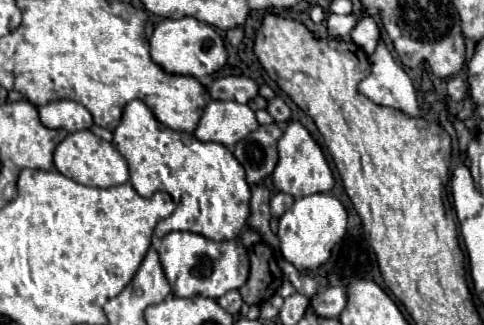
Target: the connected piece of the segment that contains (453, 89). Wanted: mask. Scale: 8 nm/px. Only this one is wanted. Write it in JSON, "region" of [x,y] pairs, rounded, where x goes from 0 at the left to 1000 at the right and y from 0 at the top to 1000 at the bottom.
{"region":[[[946,231],[946,237],[926,243],[926,298],[934,311],[955,311],[959,292],[963,292],[963,280],[967,280],[967,255],[959,249],[959,237]]]}

